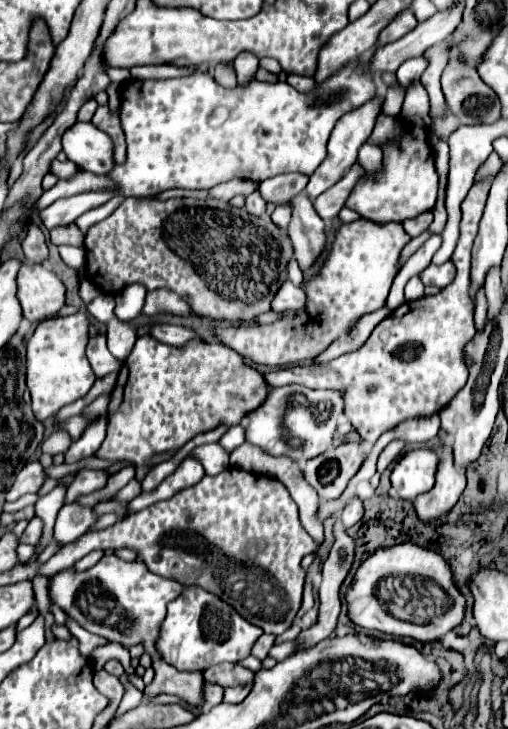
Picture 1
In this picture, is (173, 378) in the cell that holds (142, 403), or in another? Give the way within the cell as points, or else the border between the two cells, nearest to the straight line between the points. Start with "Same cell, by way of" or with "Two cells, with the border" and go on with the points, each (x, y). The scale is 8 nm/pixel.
Same cell, by way of (153, 388), (161, 378)

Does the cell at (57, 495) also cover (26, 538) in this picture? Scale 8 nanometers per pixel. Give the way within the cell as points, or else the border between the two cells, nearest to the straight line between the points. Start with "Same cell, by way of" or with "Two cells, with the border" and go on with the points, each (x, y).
Two cells, with the border (35, 515), (44, 521), (43, 536), (41, 537), (40, 542), (38, 542), (38, 545)

